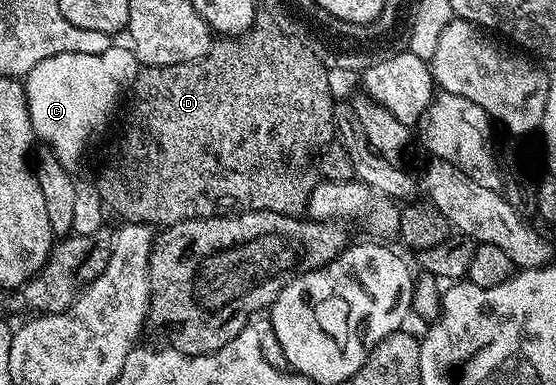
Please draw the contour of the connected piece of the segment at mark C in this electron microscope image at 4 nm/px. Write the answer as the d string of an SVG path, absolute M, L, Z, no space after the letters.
M110 44L107 52L84 54L60 54L45 58L35 64L23 78L23 105L29 115L29 122L33 125L33 133L38 139L42 138L50 146L52 157L59 159L70 172L76 171L76 166L81 162L81 153L85 150L85 141L93 130L96 122L105 122L117 97L126 93L127 87L137 77L139 63L132 49L125 50L117 44Z

